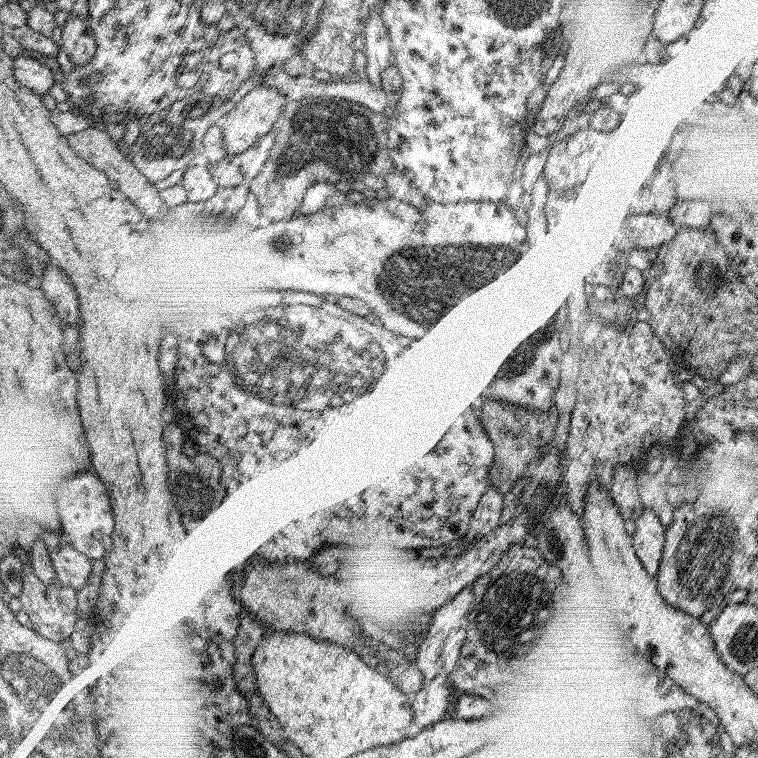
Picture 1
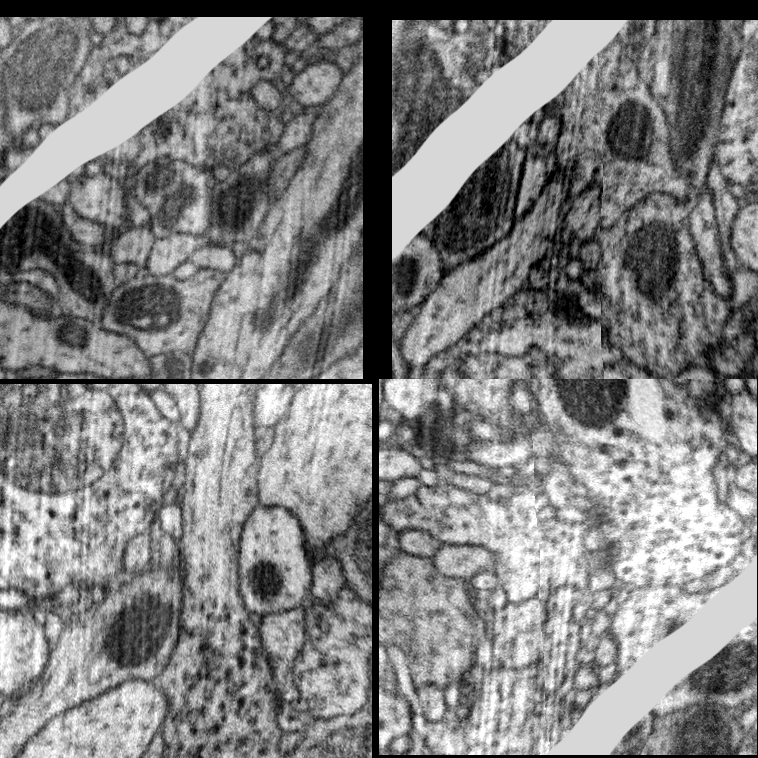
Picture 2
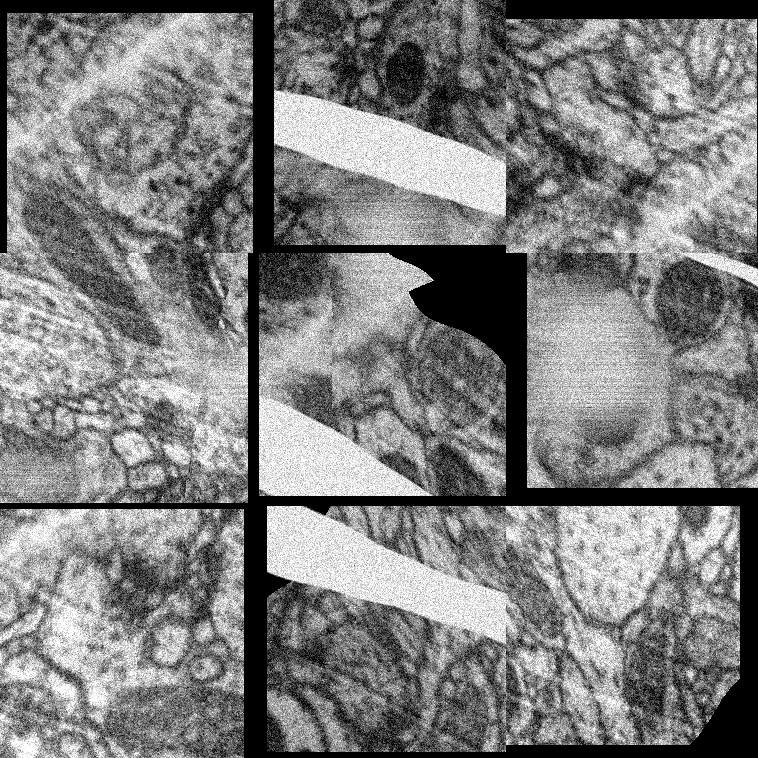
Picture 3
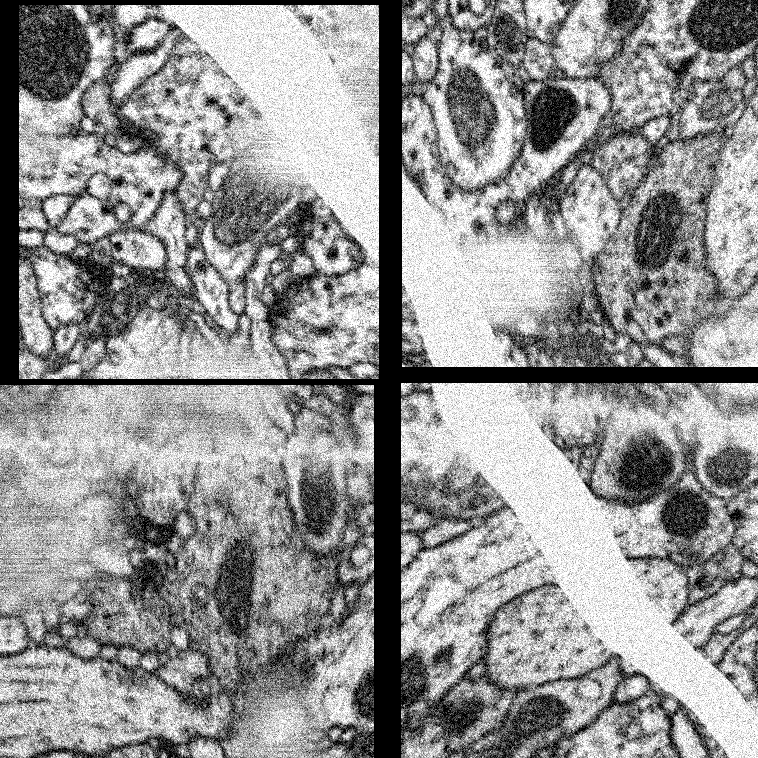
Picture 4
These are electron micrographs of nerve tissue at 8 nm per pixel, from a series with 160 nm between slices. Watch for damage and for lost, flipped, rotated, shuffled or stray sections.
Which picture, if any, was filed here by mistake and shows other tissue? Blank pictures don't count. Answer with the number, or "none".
none

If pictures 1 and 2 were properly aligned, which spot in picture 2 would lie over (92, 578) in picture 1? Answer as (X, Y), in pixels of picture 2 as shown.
(275, 640)

